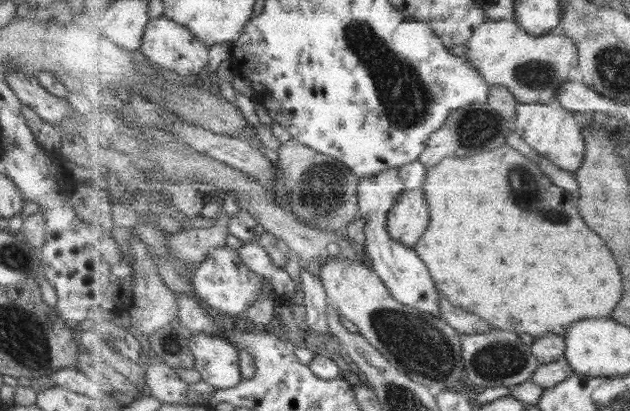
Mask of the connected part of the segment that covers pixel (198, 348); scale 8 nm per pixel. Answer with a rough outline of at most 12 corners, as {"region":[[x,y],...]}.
{"region":[[192,332],[194,369],[217,390],[243,378],[240,350],[224,336]]}

